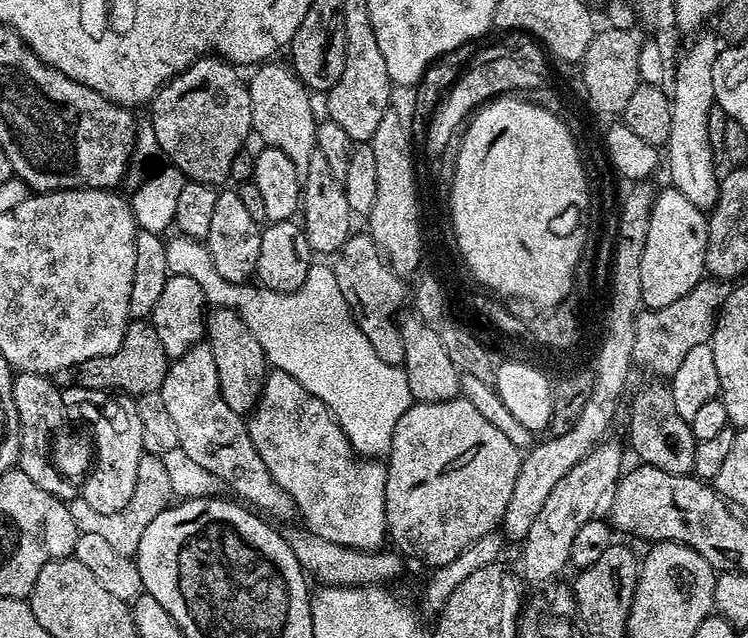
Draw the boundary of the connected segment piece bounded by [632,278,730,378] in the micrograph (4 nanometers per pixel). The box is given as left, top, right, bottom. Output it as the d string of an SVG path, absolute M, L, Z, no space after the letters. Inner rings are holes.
M705 278L696 283L694 290L690 290L690 294L682 294L682 298L678 298L678 302L670 302L670 306L641 311L640 315L636 317L633 361L639 367L641 364L642 367L649 368L656 375L653 377L671 378L678 370L678 366L682 366L686 354L690 354L690 350L694 350L694 346L702 346L711 341L712 332L716 329L716 320L720 316L720 307L726 302L729 291L729 285L725 281Z

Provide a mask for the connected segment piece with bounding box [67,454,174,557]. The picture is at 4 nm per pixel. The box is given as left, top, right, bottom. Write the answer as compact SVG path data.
M146 454L142 462L138 462L138 486L134 486L134 495L130 497L128 505L122 506L122 510L114 514L102 514L93 510L83 498L67 501L67 505L79 533L98 534L108 545L114 546L114 550L135 557L146 526L150 526L150 522L154 522L154 518L158 518L158 514L162 514L162 510L166 510L173 500L170 470L166 470L164 457Z

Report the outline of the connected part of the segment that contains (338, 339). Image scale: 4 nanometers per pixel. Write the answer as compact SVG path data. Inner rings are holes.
M313 263L306 274L306 282L293 292L275 292L256 282L235 284L226 282L226 278L216 276L200 280L204 299L209 305L221 308L235 308L250 326L254 338L258 338L258 346L262 346L264 357L275 371L290 374L310 394L314 394L332 411L340 429L352 444L353 451L366 458L383 457L392 444L394 426L398 426L398 418L406 414L406 410L414 401L410 394L410 382L406 378L403 367L387 364L378 358L374 346L366 342L366 334L358 330L352 311L348 308L342 290L338 290L338 282L334 278L331 267L326 263Z

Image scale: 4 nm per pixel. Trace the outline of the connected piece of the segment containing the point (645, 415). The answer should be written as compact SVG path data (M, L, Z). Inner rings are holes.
M652 382L645 388L640 388L636 392L636 397L632 400L632 413L628 416L628 440L632 443L632 448L637 452L639 463L649 464L658 470L666 470L666 474L689 475L694 466L694 450L697 440L692 433L692 425L674 406L671 387L664 382Z

